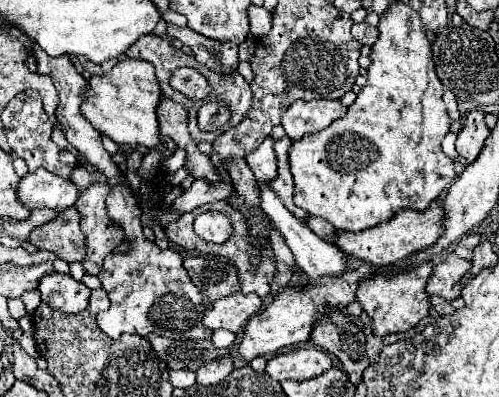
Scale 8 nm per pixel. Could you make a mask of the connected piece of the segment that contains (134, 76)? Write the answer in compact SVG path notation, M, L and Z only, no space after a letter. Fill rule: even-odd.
M121 59L109 73L93 75L89 79L89 87L83 91L81 113L87 121L115 143L121 145L145 145L155 147L159 143L159 127L155 107L161 97L161 87L155 77L153 65L139 59Z

